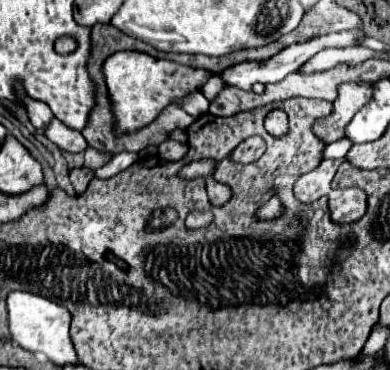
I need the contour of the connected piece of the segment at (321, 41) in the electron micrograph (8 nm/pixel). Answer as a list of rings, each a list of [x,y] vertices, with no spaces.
[[[352,29],[352,31],[342,31],[342,33],[332,33],[332,35],[326,35],[326,37],[318,37],[318,39],[312,39],[312,41],[306,41],[306,43],[294,43],[286,49],[282,49],[278,55],[266,59],[266,61],[252,61],[252,63],[238,63],[238,65],[232,65],[230,69],[224,69],[222,73],[212,73],[216,77],[220,77],[224,81],[226,87],[236,87],[236,89],[242,89],[242,91],[250,91],[254,83],[278,83],[282,81],[288,73],[296,71],[298,67],[302,67],[312,55],[316,55],[318,51],[326,49],[326,47],[350,47],[354,45],[358,39],[362,37],[362,31],[360,29]]]

